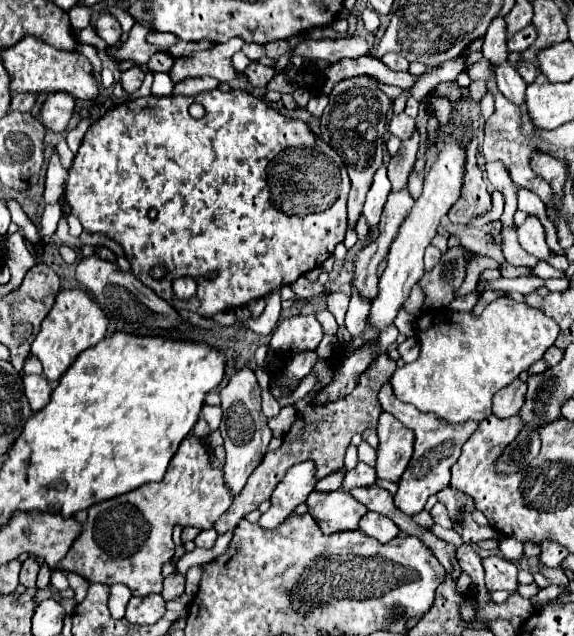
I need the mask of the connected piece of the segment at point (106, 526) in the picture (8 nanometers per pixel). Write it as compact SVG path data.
M188 434L174 454L164 480L144 484L128 494L88 508L80 536L60 560L60 570L78 572L88 582L126 584L132 596L146 596L162 590L162 566L174 556L174 526L214 528L214 522L232 504L232 492L224 482L224 472L214 468L210 452L202 440Z

